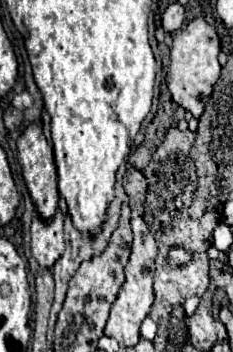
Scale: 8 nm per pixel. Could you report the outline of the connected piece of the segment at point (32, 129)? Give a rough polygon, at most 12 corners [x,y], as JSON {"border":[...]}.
{"border":[[40,125],[18,139],[18,163],[36,213],[58,207],[58,173]]}

